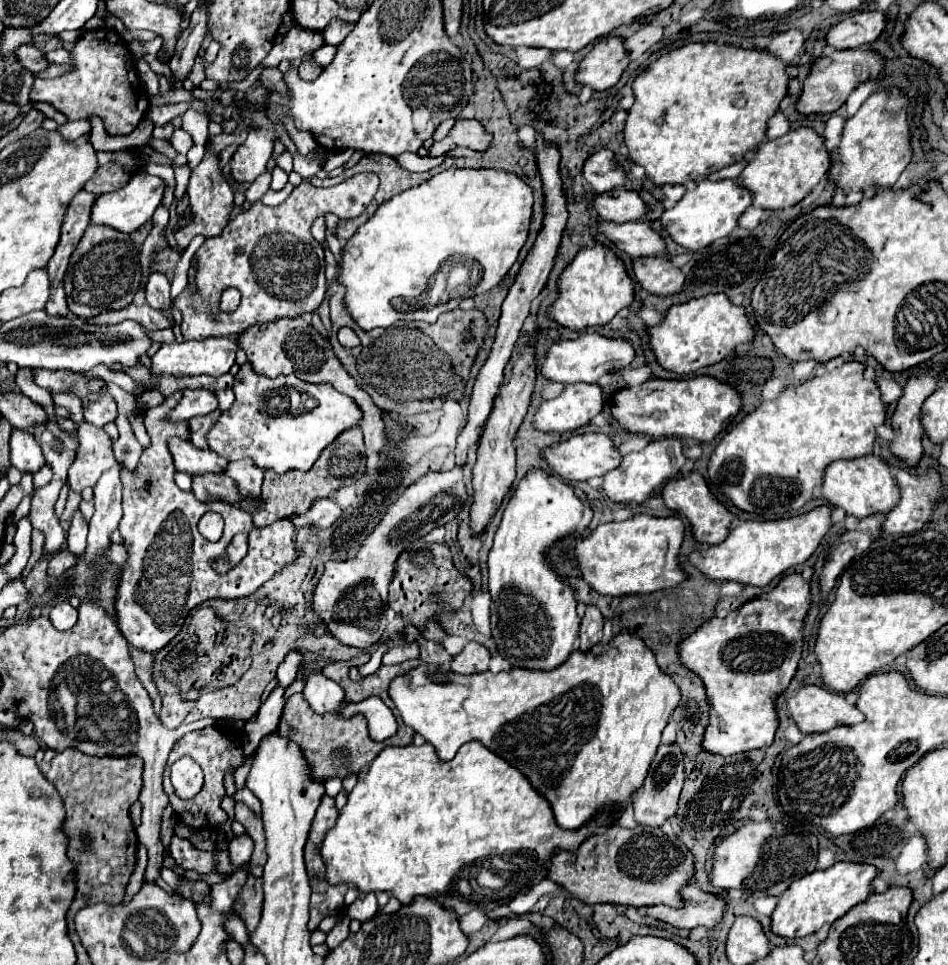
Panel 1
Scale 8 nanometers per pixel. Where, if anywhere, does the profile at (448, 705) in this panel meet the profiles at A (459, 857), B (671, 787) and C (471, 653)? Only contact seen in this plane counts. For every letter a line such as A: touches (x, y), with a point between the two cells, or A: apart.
A: touches (525, 778)
B: touches (646, 774)
C: touches (464, 674)

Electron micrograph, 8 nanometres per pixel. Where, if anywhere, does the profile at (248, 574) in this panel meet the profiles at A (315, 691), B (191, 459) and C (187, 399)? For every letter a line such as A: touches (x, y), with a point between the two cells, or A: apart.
A: apart
B: touches (169, 449)
C: touches (173, 409)

